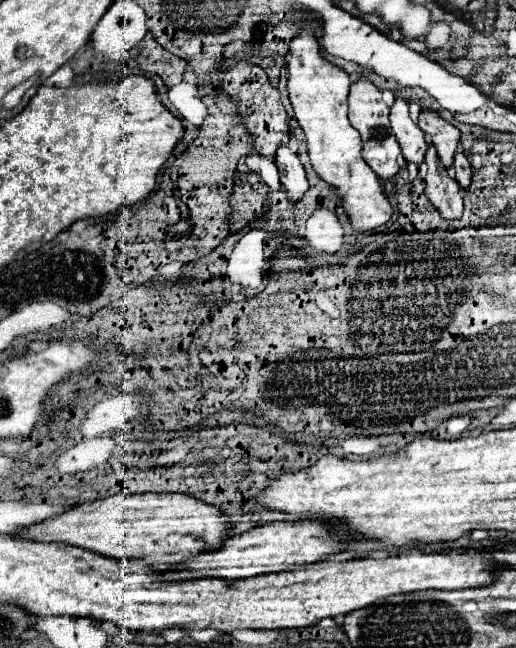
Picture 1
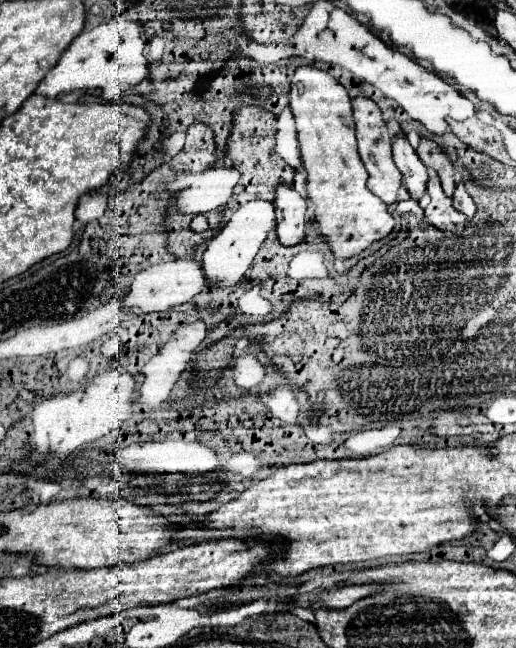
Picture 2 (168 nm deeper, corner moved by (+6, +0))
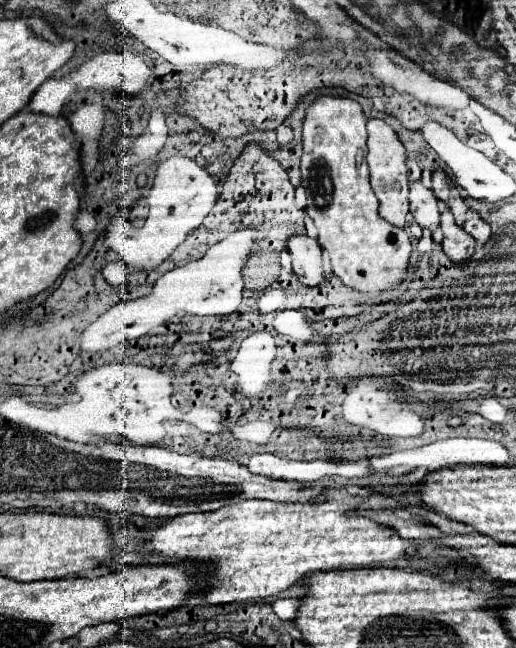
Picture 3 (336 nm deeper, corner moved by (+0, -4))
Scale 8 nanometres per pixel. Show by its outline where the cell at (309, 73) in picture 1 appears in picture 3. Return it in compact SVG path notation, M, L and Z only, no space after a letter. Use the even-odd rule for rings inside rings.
M320 96L306 112L300 172L308 194L306 212L318 228L318 244L328 252L332 272L344 286L374 298L408 280L412 246L404 228L396 228L378 216L366 164L366 138L366 116L358 102Z

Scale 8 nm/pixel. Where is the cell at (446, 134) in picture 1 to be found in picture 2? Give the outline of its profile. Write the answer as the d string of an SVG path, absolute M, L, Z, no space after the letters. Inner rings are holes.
M420 138L418 156L422 158L422 162L426 166L430 166L430 168L434 168L438 172L440 182L442 182L442 190L446 190L448 196L452 196L456 180L454 180L454 168L452 168L452 162L450 162L446 150L442 146L438 146L434 140Z

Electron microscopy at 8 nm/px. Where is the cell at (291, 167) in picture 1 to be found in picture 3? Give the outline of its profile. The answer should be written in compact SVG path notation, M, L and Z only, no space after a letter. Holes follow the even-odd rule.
M306 234L292 236L288 242L288 250L290 250L294 274L298 276L298 280L308 288L320 286L326 274L324 274L324 260L322 260L322 250L318 242L308 238Z

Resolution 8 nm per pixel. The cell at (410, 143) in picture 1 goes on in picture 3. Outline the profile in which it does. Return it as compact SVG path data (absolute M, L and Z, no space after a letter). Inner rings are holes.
M420 180L410 184L410 214L424 230L434 232L440 226L440 202Z

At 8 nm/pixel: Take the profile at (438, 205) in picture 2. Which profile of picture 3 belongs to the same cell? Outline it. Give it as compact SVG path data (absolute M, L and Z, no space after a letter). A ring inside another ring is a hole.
M444 208L442 212L442 234L444 234L444 240L442 240L442 248L444 248L444 254L448 256L448 260L452 262L452 266L464 266L472 260L474 256L474 238L470 234L464 232L464 228L458 228L454 218L452 218L452 212L448 208Z

